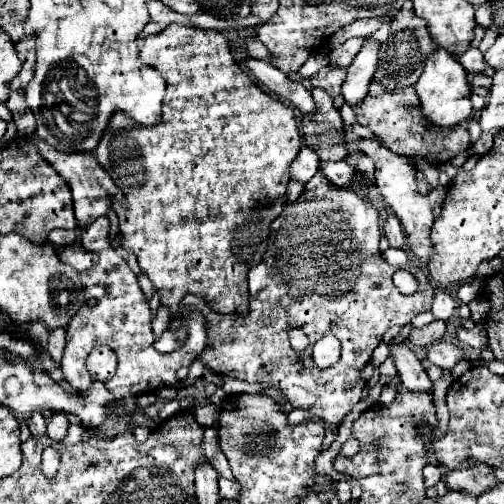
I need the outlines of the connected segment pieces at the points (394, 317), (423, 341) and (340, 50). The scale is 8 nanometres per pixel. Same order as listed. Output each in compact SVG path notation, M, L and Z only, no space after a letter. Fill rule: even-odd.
M319 170L304 187L304 193L296 201L286 203L280 217L272 221L268 251L248 272L250 301L246 315L216 313L204 299L192 294L181 301L182 310L194 308L206 317L208 347L200 355L202 361L218 375L276 385L294 407L314 409L312 419L338 425L362 399L366 381L360 373L382 335L390 327L402 327L414 315L430 311L434 297L434 287L418 263L408 265L410 273L420 281L418 293L402 295L394 287L392 276L398 267L384 261L378 249L380 235L378 211L354 191L330 187ZM314 291L322 291L322 295ZM292 325L306 327L310 345L324 333L336 335L342 343L340 361L332 369L300 370L298 365L294 369L300 355L288 345L288 329ZM280 381L289 381L289 385L280 385Z
M432 321L430 325L422 327L422 329L412 329L410 333L410 341L414 345L420 345L420 347L426 347L426 345L432 345L432 343L438 343L446 333L446 323L444 321Z
M348 39L344 45L332 47L328 53L328 65L330 67L348 67L354 61L354 57L358 55L362 43L364 43L364 39Z

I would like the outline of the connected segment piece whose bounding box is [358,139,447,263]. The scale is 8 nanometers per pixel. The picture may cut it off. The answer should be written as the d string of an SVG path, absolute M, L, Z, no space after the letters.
M360 139L358 147L364 155L368 155L374 165L376 165L376 187L380 191L380 195L384 197L384 201L392 207L392 211L400 217L400 223L406 231L408 237L408 247L410 251L424 263L428 263L428 257L432 253L432 241L428 237L430 227L434 223L433 209L434 205L444 199L446 189L439 185L428 195L420 195L416 189L416 167L412 165L412 161L408 157L402 157L398 153L392 153L386 145L382 145L378 139Z

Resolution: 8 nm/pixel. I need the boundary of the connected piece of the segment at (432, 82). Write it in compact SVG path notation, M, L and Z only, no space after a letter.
M436 49L428 57L420 79L416 81L416 91L418 91L424 115L434 125L450 127L450 125L462 123L462 121L472 117L474 109L472 109L472 101L470 101L472 91L470 91L470 83L468 83L468 73L460 65L460 61L452 53L448 53L446 49Z

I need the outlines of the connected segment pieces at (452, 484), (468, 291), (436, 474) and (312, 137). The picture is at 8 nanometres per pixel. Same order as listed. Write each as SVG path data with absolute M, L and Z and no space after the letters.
M474 463L474 465L464 465L460 469L448 471L444 477L444 483L448 485L448 489L458 489L458 491L480 495L486 489L496 485L496 477L492 475L486 463Z
M474 277L474 279L466 281L466 283L460 283L456 295L458 295L458 299L462 303L470 303L474 297L478 297L478 293L482 293L482 289L484 289L484 281Z
M428 463L428 465L424 467L424 483L426 483L426 487L432 487L432 485L436 485L440 479L442 479L440 467L438 467L438 465L432 465L432 463Z
M312 89L316 109L302 115L302 137L312 147L323 163L326 159L340 161L346 157L344 129L338 109L332 105L332 97L322 89Z

